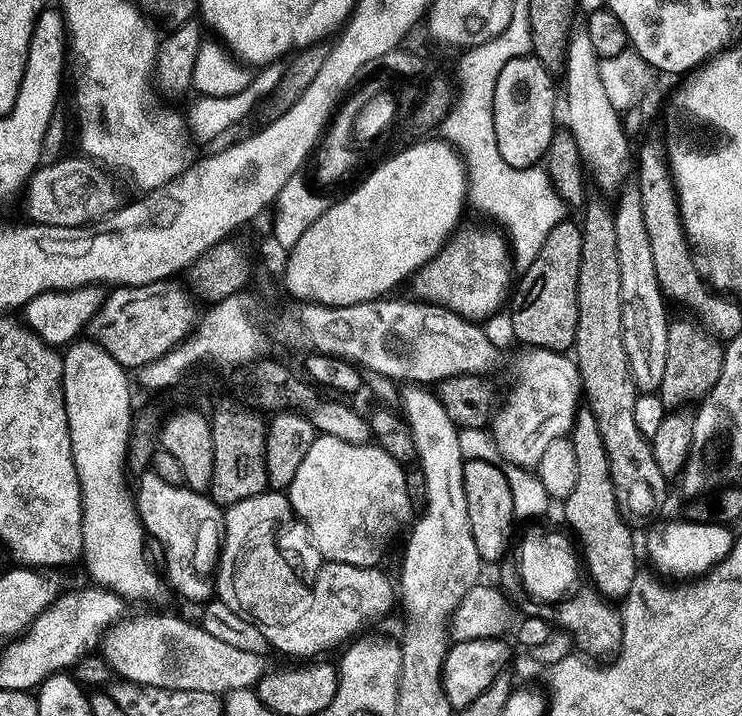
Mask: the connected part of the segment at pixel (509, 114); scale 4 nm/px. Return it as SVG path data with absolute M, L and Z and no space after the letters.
M529 54L522 57L516 57L512 61L508 62L503 67L502 72L498 76L497 86L494 87L494 100L493 100L493 118L494 118L494 133L497 135L498 151L502 154L502 158L506 160L512 167L516 168L535 168L545 159L548 147L551 144L551 138L554 133L556 124L556 96L558 100L558 92L552 89L552 80L554 80L553 73L549 72L544 67L543 62L537 60L535 55Z

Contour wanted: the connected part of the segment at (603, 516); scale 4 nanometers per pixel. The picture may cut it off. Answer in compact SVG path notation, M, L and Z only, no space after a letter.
M586 406L576 413L570 439L577 455L577 482L574 490L563 500L564 516L576 531L582 564L589 576L591 587L602 596L616 602L627 596L638 575L636 569L636 544L632 541L629 521L620 513L614 494L614 482L610 478L610 462L606 458L606 446L602 446L602 434L594 414Z

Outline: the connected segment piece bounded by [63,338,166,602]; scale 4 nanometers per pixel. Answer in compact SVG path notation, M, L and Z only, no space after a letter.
M80 338L67 345L64 358L64 409L70 430L72 457L76 473L80 479L80 505L82 506L82 534L84 535L84 555L82 564L88 567L99 587L116 593L125 601L156 600L166 590L161 573L148 565L144 557L144 524L136 509L133 489L128 488L126 475L127 440L131 432L134 407L132 408L132 388L128 385L129 373L102 346L91 338Z

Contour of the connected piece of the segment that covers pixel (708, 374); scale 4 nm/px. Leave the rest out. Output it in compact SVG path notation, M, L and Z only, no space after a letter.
M673 319L666 334L666 370L662 373L662 386L658 390L660 400L668 410L683 409L686 403L695 405L707 396L722 374L725 345L700 327L695 320Z

